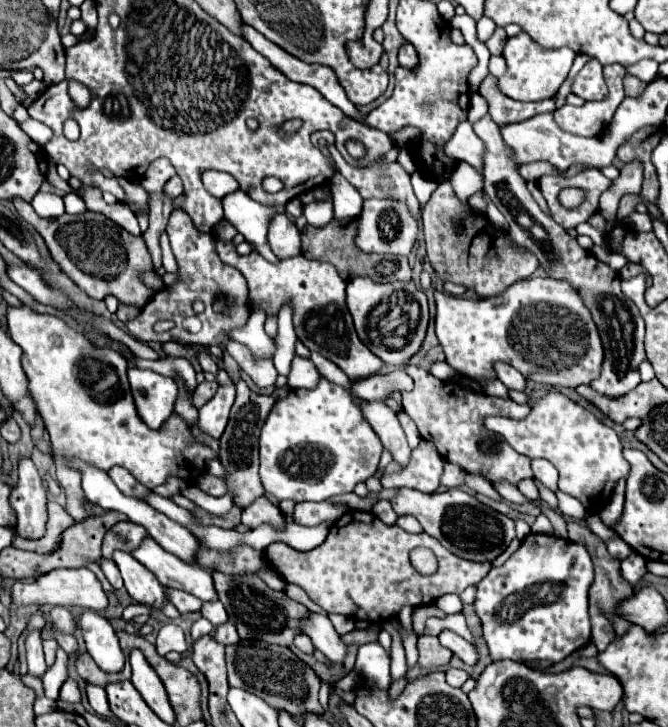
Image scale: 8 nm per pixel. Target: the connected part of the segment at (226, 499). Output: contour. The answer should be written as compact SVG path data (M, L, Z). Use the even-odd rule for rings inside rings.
M187 486L185 490L181 490L181 494L183 494L185 498L189 498L191 502L195 502L197 506L201 506L203 510L215 514L215 516L225 516L225 514L231 510L231 506L233 506L229 494L215 498L215 496L205 494L205 492L199 490L197 486Z

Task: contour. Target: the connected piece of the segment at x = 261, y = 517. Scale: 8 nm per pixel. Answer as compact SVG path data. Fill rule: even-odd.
M265 496L257 498L251 506L247 506L243 510L241 522L247 528L257 528L261 524L271 524L271 526L275 526L279 530L281 526L285 526L285 518L283 518L281 510L273 502L269 502Z

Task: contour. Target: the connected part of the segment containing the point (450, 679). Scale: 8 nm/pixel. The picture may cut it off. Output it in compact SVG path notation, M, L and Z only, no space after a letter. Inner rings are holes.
M449 668L445 674L447 674L447 684L457 686L457 688L469 678L469 674L465 670L461 670L461 668Z

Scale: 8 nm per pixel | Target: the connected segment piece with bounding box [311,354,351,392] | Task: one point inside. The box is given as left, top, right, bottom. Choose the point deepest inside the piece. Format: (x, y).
(332, 372)

